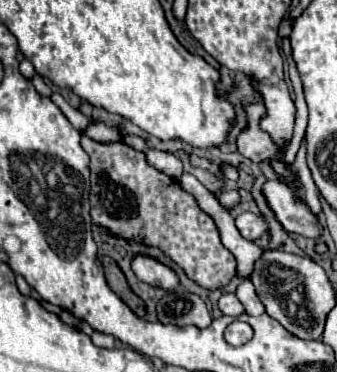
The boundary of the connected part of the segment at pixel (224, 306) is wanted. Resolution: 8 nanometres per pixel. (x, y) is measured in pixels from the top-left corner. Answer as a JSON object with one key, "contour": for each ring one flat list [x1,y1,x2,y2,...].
{"contour":[[232,293,222,295,220,301,218,301,218,307,220,307,220,311,222,311,224,315,232,315,232,317,238,317,238,315,244,313,242,303,240,303,240,301,236,299,236,295,232,295]]}

